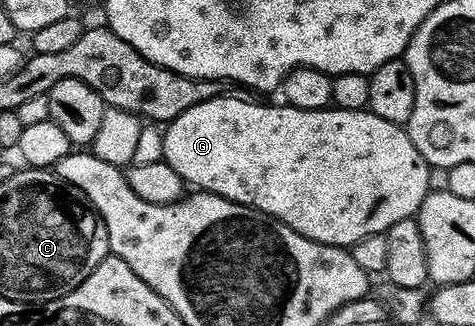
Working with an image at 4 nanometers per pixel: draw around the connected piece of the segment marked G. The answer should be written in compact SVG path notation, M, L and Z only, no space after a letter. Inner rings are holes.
M225 95L215 97L206 103L198 103L198 107L190 107L190 111L182 111L174 120L167 122L164 133L163 160L167 161L174 171L189 186L205 193L217 193L231 201L237 201L251 209L262 211L298 231L298 235L306 235L306 239L326 243L327 245L338 245L351 247L367 236L375 233L385 233L391 225L398 223L398 219L416 217L420 211L420 204L430 192L428 184L427 161L422 159L418 147L408 137L407 128L390 123L378 115L374 115L368 109L338 109L329 107L327 109L296 109L293 105L279 103L280 105L259 105L256 101L243 101L240 97Z

